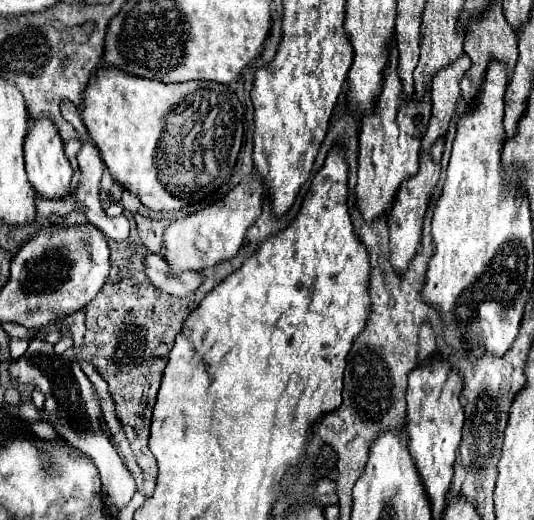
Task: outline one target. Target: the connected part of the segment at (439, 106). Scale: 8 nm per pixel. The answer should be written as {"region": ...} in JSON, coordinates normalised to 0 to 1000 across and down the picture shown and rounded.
{"region":[[[869,106],[843,129],[828,133],[824,144],[809,152],[809,167],[805,167],[809,225],[790,267],[790,271],[805,271],[805,283],[820,267],[835,263],[843,237],[854,225],[854,202],[861,187],[861,152],[876,137],[876,129],[880,129],[880,113]]]}

